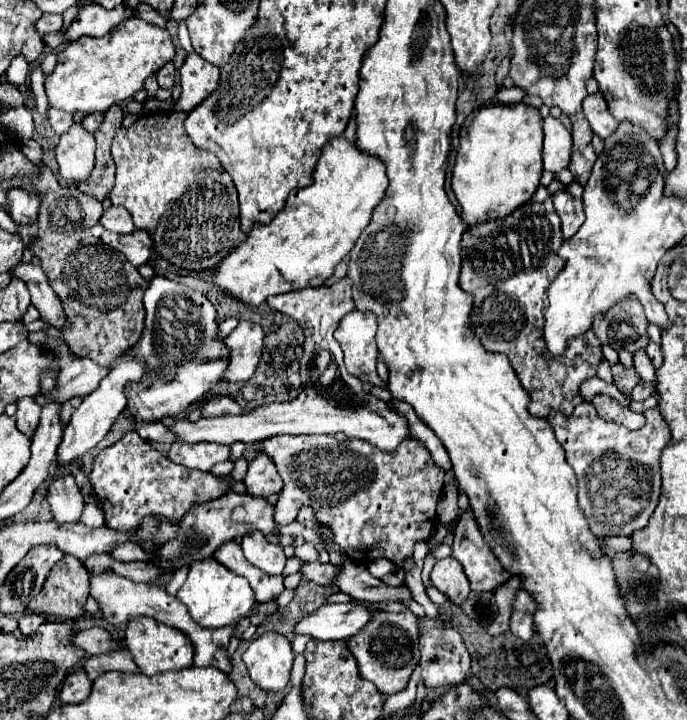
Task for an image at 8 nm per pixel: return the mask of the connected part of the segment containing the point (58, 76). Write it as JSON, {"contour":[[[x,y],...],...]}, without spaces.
{"contour":[[[131,17],[105,37],[83,37],[59,51],[53,75],[45,77],[49,105],[69,113],[107,111],[111,105],[133,99],[133,95],[143,89],[145,79],[155,75],[165,63],[173,61],[173,57],[175,45],[165,27]]]}

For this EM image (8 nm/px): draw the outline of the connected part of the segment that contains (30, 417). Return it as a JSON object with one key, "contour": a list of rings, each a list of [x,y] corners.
{"contour":[[[19,399],[17,407],[19,407],[19,415],[15,419],[17,419],[19,431],[25,433],[27,437],[33,437],[37,425],[39,425],[41,407],[37,403],[33,403],[33,399]]]}

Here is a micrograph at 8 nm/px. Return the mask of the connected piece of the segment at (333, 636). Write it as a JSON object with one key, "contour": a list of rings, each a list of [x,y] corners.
{"contour":[[[325,603],[317,611],[307,613],[295,625],[295,635],[309,635],[319,641],[339,641],[347,639],[347,635],[355,635],[371,615],[375,615],[375,607],[353,605],[353,603]]]}

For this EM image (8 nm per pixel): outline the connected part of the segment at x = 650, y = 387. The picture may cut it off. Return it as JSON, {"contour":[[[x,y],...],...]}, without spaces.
{"contour":[[[643,380],[633,389],[633,393],[629,395],[629,399],[645,399],[645,397],[657,397],[657,389],[655,389],[655,381],[646,383]]]}

